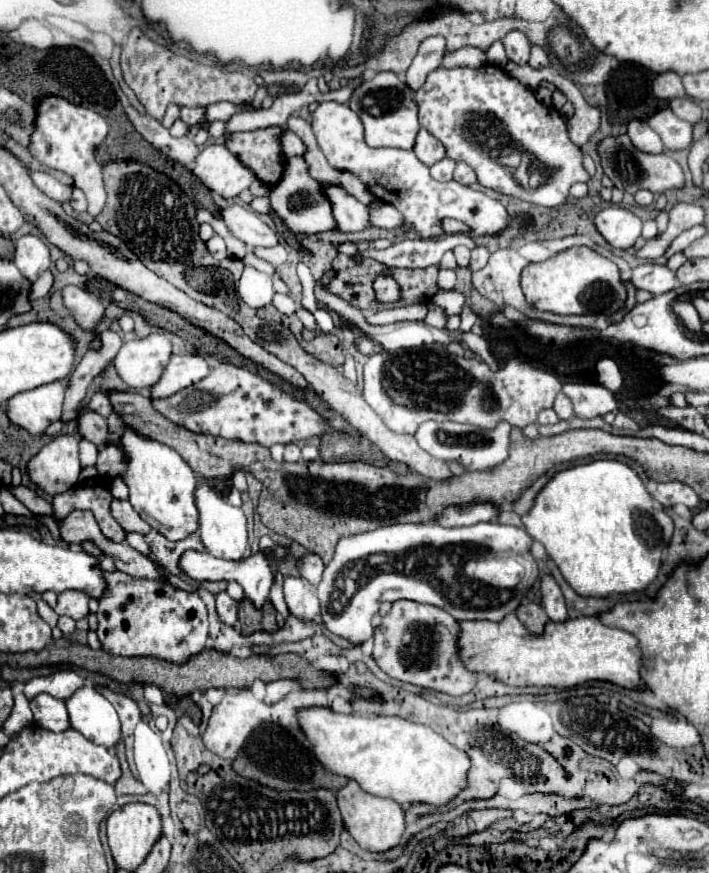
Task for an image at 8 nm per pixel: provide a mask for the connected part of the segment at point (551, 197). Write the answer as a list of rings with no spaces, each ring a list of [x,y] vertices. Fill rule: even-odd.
[[[497,66],[437,68],[429,72],[427,82],[415,92],[413,100],[419,108],[421,126],[443,142],[449,158],[455,162],[467,162],[475,170],[477,182],[485,188],[541,206],[559,206],[567,200],[569,188],[575,182],[589,180],[581,166],[581,150],[569,140],[561,114],[539,102],[531,88],[525,88]],[[513,152],[529,154],[539,162],[545,180],[537,188],[519,184],[515,170],[501,162],[503,156]]]

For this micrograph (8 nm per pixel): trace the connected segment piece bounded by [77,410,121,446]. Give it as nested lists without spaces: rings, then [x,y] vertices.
[[[87,410],[85,414],[81,414],[77,418],[77,426],[79,426],[79,434],[85,440],[89,440],[89,442],[93,442],[97,446],[105,444],[105,442],[115,442],[121,436],[119,432],[117,434],[109,434],[107,432],[107,420],[101,414],[93,412],[93,410]]]

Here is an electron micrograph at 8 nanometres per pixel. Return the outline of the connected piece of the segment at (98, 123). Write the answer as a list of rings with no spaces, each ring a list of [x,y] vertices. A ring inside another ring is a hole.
[[[47,96],[37,106],[37,120],[35,120],[35,132],[31,136],[29,152],[47,168],[61,170],[69,174],[79,190],[85,192],[89,202],[89,214],[97,216],[103,210],[105,204],[105,190],[103,190],[103,178],[101,178],[101,166],[95,160],[95,146],[101,144],[107,136],[107,122],[97,112],[75,106],[63,98]]]

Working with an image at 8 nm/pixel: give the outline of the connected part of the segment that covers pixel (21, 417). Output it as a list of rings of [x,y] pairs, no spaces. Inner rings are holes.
[[[51,382],[21,394],[15,394],[5,410],[17,426],[25,426],[29,434],[43,434],[45,428],[61,418],[63,382]]]

